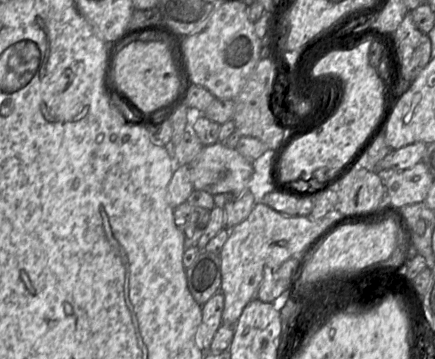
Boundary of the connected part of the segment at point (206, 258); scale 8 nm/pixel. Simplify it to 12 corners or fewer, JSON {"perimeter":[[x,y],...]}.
{"perimeter":[[202,251],[186,269],[188,288],[205,304],[221,287],[220,255]]}

